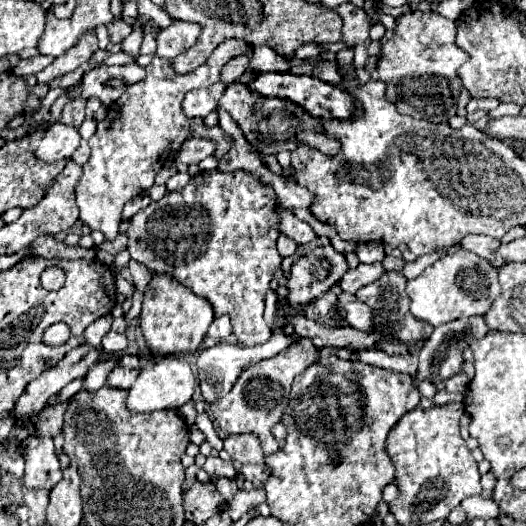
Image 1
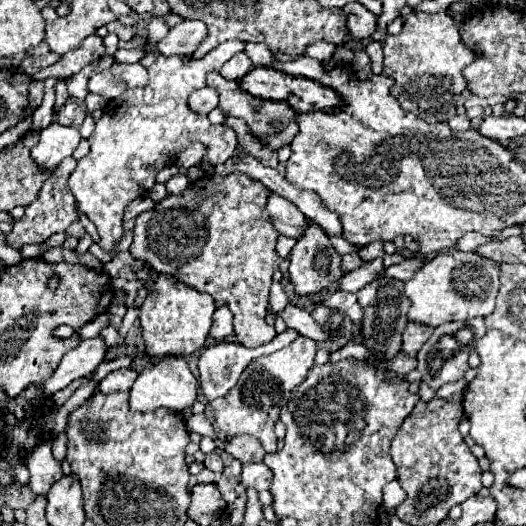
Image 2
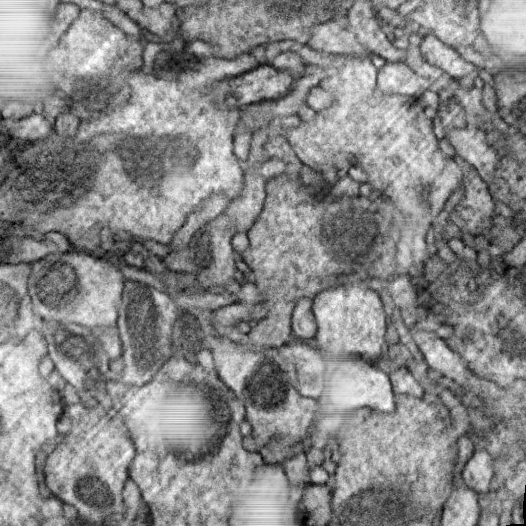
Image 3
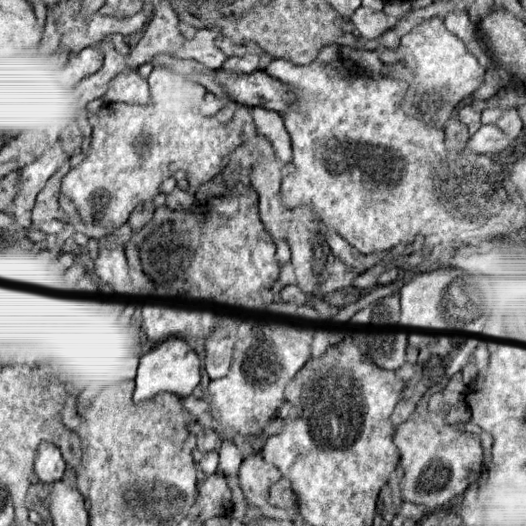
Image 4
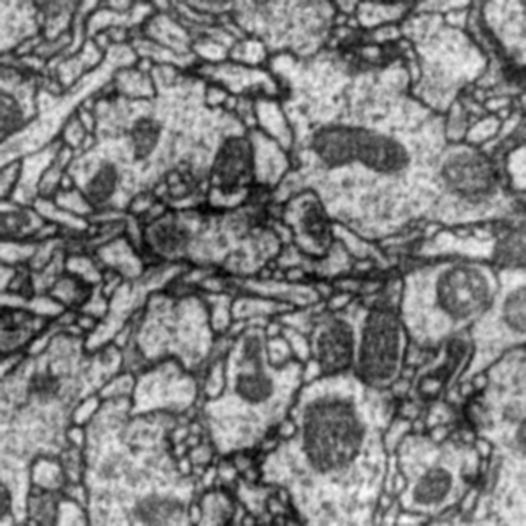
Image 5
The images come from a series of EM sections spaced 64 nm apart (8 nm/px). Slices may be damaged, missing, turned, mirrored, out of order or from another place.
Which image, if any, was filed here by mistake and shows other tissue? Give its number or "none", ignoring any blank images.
none

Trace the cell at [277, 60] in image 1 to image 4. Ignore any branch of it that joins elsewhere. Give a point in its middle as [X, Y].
[231, 49]

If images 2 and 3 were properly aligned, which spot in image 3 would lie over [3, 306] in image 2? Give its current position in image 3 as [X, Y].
[522, 306]

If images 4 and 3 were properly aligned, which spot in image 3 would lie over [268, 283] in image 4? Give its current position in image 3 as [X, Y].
[254, 265]

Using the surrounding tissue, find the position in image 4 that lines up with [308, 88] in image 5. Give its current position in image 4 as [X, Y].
[307, 95]

